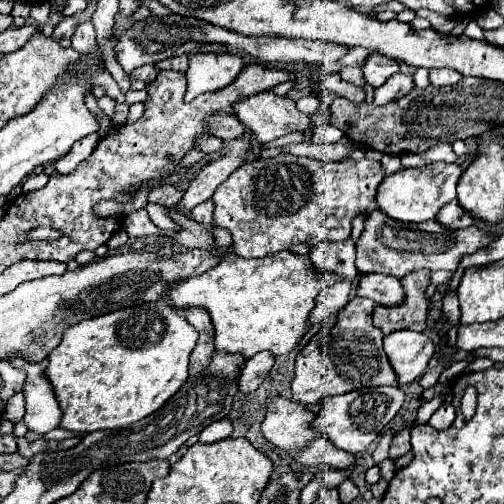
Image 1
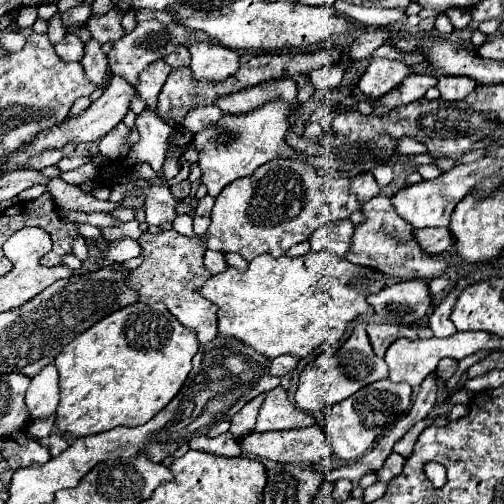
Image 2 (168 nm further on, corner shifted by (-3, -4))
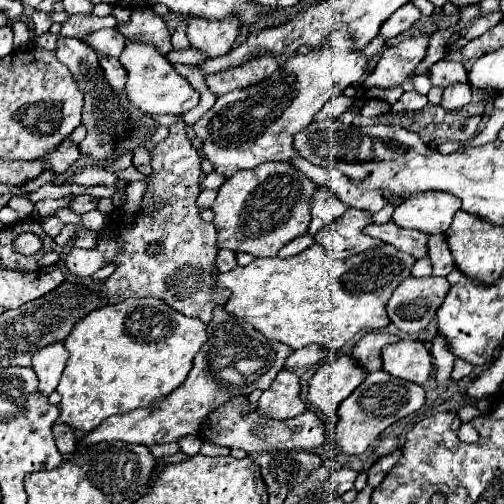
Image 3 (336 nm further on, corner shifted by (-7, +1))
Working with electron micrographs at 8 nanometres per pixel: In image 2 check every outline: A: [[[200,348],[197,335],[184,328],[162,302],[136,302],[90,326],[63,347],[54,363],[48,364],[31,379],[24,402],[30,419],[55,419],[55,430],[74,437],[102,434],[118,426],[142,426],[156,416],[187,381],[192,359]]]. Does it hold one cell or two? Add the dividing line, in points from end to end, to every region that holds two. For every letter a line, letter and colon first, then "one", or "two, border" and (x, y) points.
A: two, border (54, 363), (54, 368), (59, 376), (58, 383), (60, 388), (56, 417)

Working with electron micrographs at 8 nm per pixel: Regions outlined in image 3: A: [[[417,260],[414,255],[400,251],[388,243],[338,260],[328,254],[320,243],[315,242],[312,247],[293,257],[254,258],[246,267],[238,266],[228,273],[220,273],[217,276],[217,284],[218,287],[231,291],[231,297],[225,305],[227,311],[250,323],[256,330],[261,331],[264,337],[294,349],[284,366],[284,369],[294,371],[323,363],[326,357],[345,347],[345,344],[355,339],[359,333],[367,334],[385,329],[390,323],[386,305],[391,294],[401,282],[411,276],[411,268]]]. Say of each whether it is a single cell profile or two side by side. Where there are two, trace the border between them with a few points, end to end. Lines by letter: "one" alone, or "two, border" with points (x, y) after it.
A: two, border (294, 350), (307, 344), (316, 343), (332, 351)

